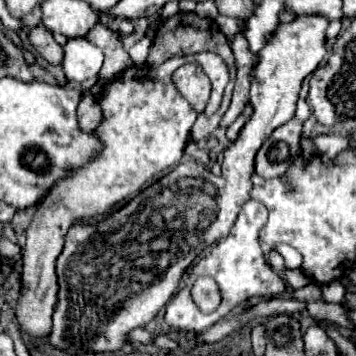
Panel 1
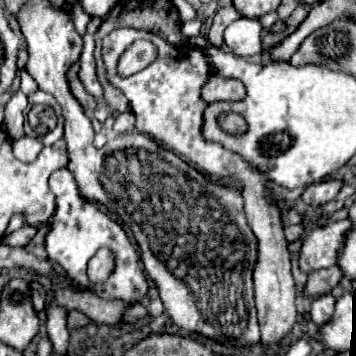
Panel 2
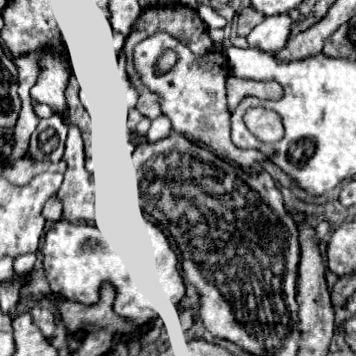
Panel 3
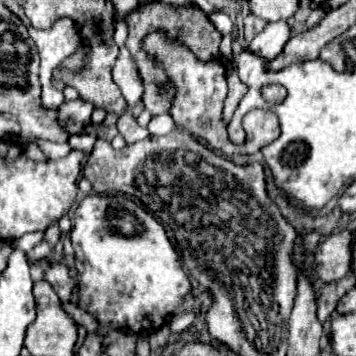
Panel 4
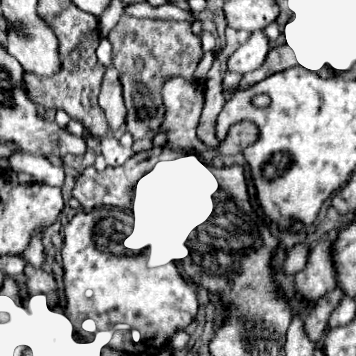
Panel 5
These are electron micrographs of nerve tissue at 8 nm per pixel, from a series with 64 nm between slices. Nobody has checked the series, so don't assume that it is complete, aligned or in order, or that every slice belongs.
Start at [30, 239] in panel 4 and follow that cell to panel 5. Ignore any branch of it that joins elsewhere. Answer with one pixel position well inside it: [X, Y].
[13, 266]

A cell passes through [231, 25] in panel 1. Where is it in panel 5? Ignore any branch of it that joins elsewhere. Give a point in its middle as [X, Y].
[96, 1]

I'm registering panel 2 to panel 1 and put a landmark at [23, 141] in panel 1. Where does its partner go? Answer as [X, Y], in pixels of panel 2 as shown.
[301, 125]

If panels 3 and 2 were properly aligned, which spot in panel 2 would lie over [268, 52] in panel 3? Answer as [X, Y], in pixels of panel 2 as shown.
[240, 56]

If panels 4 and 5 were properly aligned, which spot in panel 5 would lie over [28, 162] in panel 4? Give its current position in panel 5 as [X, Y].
[21, 183]

